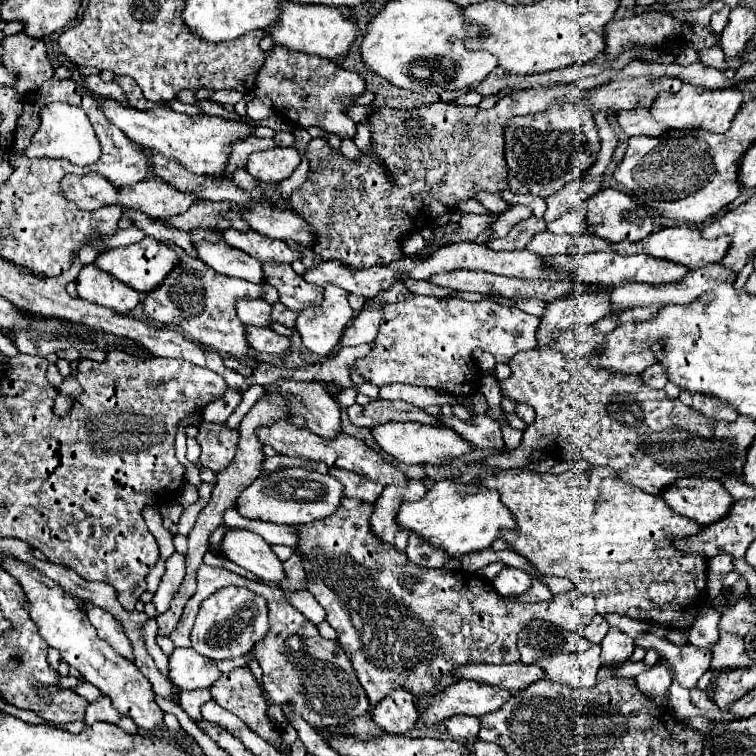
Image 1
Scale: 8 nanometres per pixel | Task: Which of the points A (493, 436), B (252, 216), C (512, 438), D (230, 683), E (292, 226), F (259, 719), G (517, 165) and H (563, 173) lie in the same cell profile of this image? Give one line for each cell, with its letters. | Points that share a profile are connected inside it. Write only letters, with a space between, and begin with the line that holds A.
A
B E
C
D F
G H

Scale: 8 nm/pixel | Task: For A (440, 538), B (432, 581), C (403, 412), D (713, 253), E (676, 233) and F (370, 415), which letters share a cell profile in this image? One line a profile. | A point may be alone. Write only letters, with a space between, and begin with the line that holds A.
A
B
C F
D E

